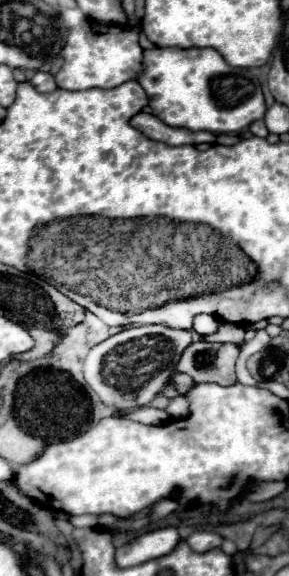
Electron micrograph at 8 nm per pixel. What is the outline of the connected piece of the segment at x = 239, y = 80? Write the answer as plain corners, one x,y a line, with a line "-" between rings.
150,49
144,51
144,71
138,75
138,83
144,87
150,99
150,111
172,127
184,127
190,131
210,133
240,133
250,123
258,121
266,113
264,95
258,79
248,69
230,67
216,49

